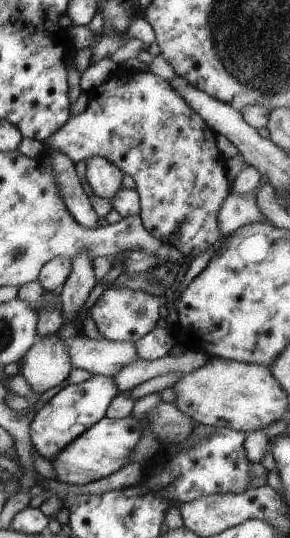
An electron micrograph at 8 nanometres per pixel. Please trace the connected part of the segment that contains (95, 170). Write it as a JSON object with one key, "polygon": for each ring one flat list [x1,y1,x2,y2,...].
{"polygon":[[88,157,84,159,86,181,94,196,110,200,110,197,121,187,122,173,120,169,104,159,104,157]]}

